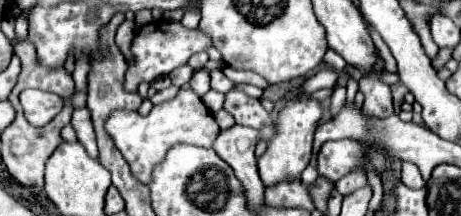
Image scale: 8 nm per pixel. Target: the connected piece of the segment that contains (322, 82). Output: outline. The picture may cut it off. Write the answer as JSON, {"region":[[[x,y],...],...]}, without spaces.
{"region":[[[326,67],[326,69],[320,69],[316,75],[308,77],[308,79],[302,83],[300,91],[302,91],[304,95],[310,95],[310,93],[314,93],[314,91],[318,91],[318,89],[336,87],[336,81],[338,81],[338,73],[336,73],[334,69],[330,69],[330,67]]]}

